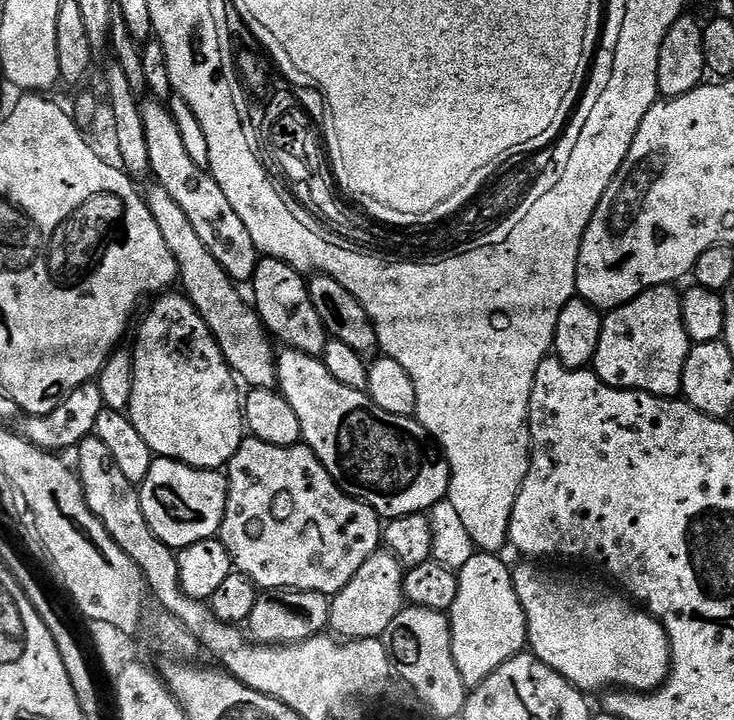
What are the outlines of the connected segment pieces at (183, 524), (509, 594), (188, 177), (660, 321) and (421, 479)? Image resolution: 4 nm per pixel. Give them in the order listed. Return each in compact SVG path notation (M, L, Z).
M153 459L150 474L146 474L144 481L139 484L142 514L146 514L146 522L150 530L166 546L179 550L190 546L194 542L211 540L217 535L222 526L222 518L226 514L228 501L228 478L223 471L210 468L192 468L177 460Z
M477 551L476 555L466 562L466 566L458 569L460 581L458 582L458 598L454 598L454 606L450 609L452 622L452 649L454 650L454 663L458 665L458 674L462 674L462 682L468 689L474 689L498 666L502 666L510 658L525 651L528 643L528 627L526 614L522 610L522 602L518 602L518 594L514 590L512 581L512 568L500 561L499 555L490 552Z
M155 98L145 99L141 103L140 113L142 114L142 122L146 126L146 146L150 153L150 172L153 177L156 175L154 177L155 183L160 184L164 190L168 191L170 198L174 198L174 202L178 202L178 206L182 206L186 218L190 218L194 231L198 233L198 238L202 238L206 250L210 250L210 254L214 254L214 258L218 258L218 266L222 266L222 270L226 270L230 279L237 282L251 281L258 263L254 238L250 238L246 225L242 223L242 218L238 218L234 206L230 206L226 194L222 191L222 186L218 186L218 182L214 182L214 178L207 168L197 166L191 160L190 153L186 151L186 145L182 142L182 134L178 131L178 122L174 122L174 114L168 109L167 103Z
M672 286L651 288L634 298L621 308L613 308L604 316L602 338L598 338L598 350L594 354L591 367L596 376L611 388L625 388L635 392L649 392L655 396L669 398L679 397L682 393L682 374L686 366L688 352L692 349L692 341L686 334L686 326L682 322L680 306L681 293Z
M285 347L277 355L276 383L280 395L288 399L294 414L298 414L303 443L322 462L322 466L326 466L334 482L347 496L368 504L377 516L388 520L415 512L427 513L439 500L447 497L452 475L437 445L428 441L428 431L419 420L382 410L382 406L368 397L367 391L359 392L350 390L350 386L342 386L342 382L326 370L323 359L293 348Z

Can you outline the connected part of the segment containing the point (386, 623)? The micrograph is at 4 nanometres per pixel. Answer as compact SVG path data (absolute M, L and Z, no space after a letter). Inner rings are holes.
M378 550L358 566L358 574L342 586L342 590L331 597L328 628L344 640L374 640L383 637L385 630L394 622L400 609L405 607L405 568L386 550Z

